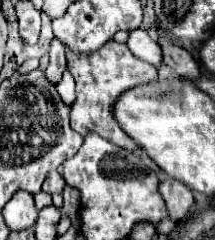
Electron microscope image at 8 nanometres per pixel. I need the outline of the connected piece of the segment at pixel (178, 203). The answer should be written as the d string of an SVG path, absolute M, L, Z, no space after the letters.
M164 177L158 185L158 191L160 191L160 195L166 203L166 211L168 211L168 217L172 221L178 221L178 219L186 217L186 213L194 205L192 191L184 183L180 183L172 177Z

